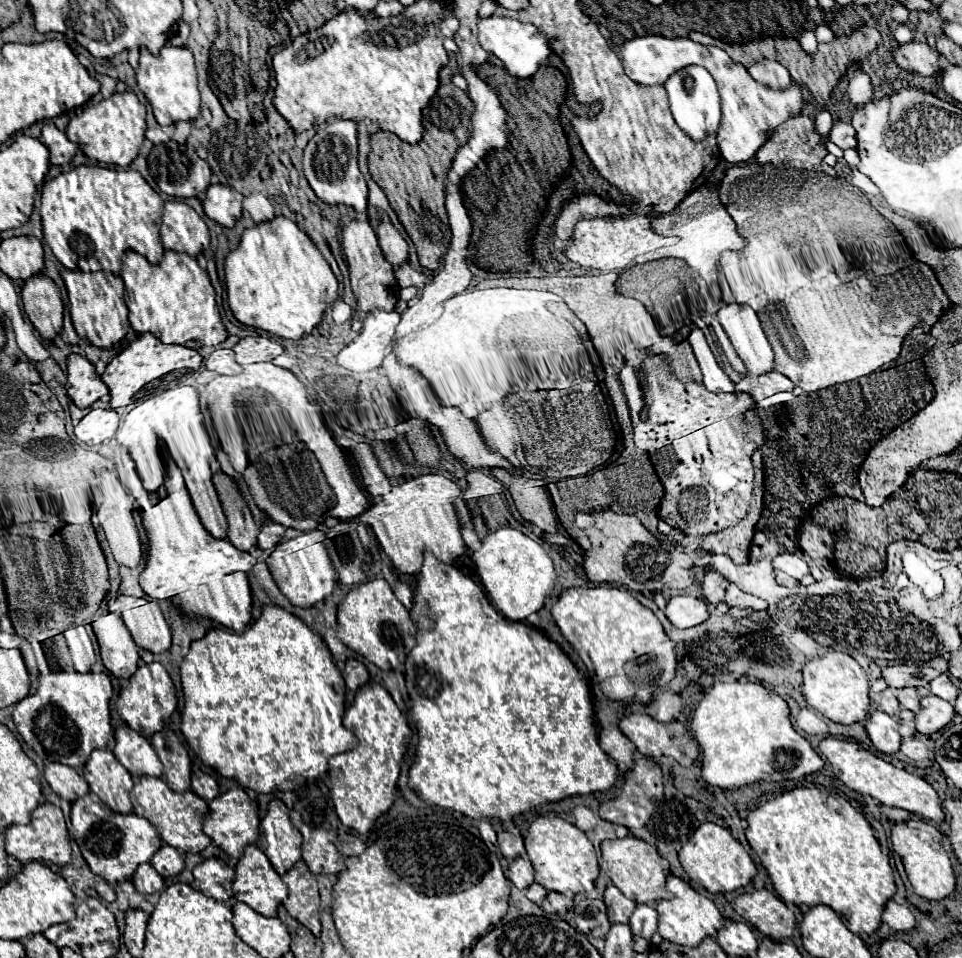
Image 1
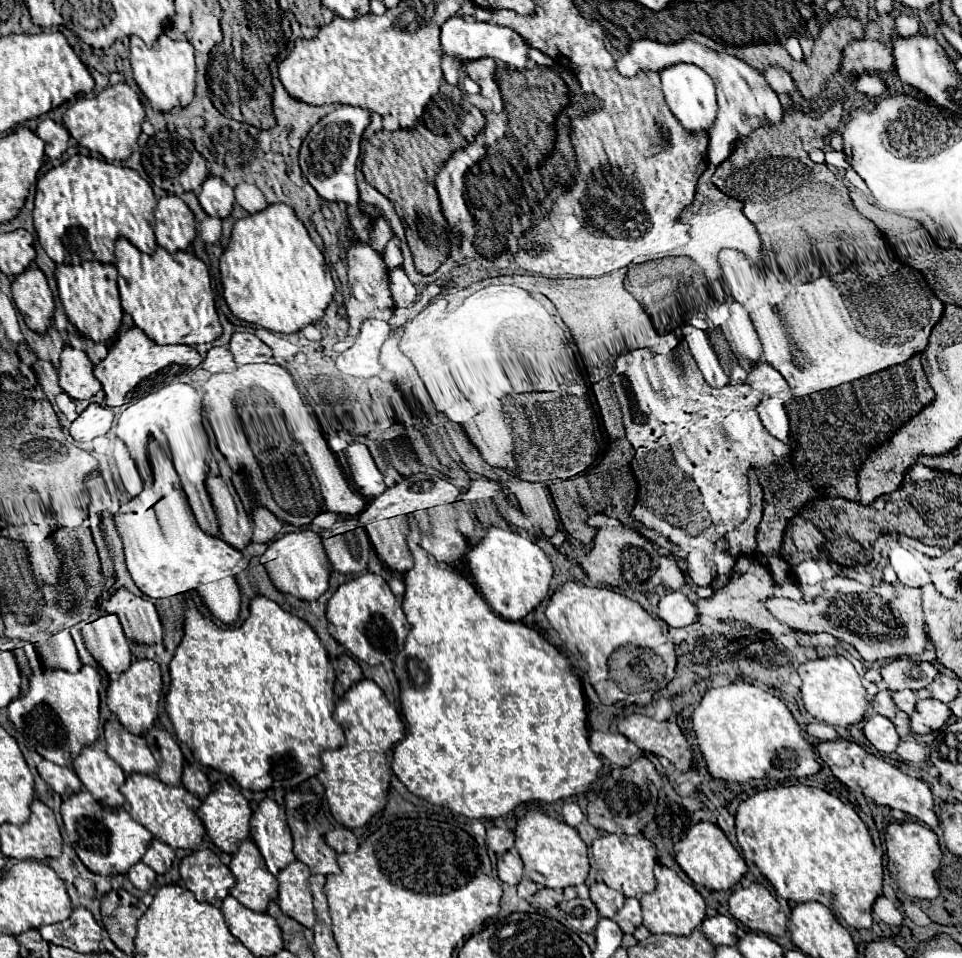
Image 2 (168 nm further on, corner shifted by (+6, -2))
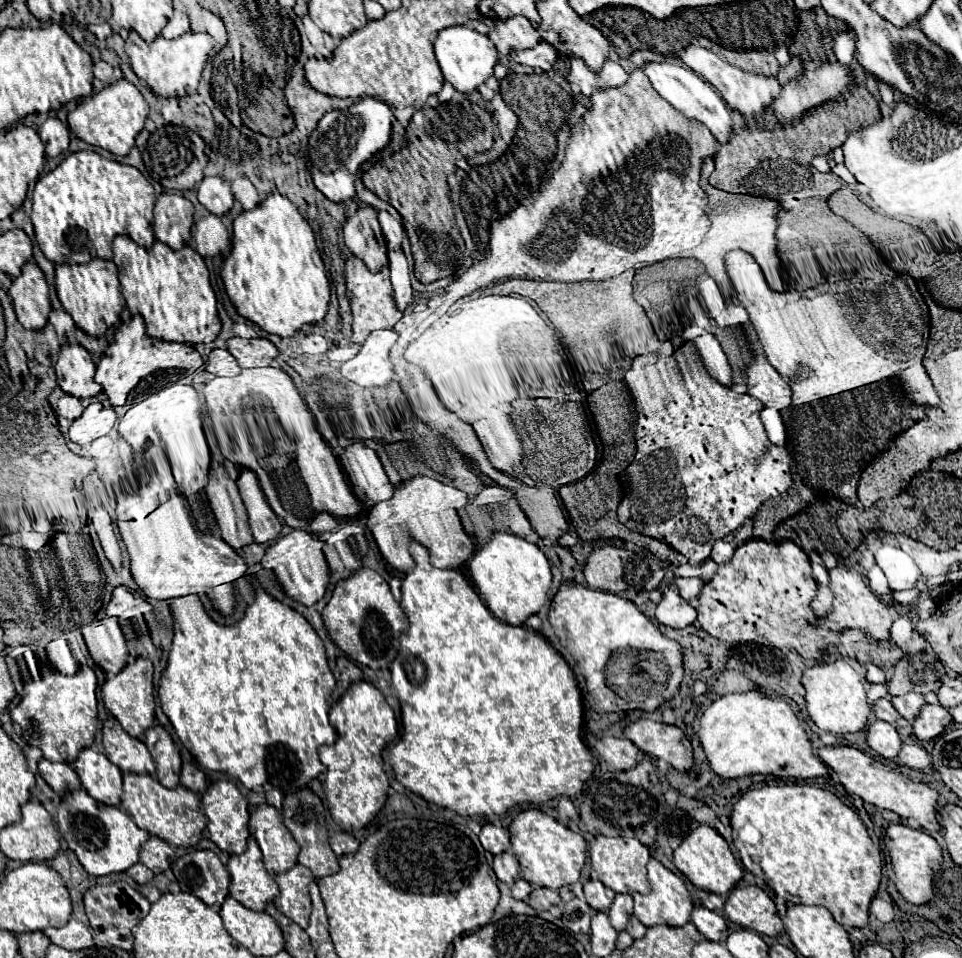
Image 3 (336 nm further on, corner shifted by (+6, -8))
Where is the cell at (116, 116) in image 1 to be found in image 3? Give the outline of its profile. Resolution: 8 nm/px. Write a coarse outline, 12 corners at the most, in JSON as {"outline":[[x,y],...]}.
{"outline":[[127,79],[69,111],[69,129],[127,155],[149,107]]}

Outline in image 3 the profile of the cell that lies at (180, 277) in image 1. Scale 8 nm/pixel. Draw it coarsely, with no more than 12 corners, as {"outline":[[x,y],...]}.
{"outline":[[113,239],[129,311],[151,337],[219,335],[209,269],[193,247]]}

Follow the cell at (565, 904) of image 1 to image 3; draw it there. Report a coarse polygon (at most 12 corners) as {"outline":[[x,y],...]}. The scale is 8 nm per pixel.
{"outline":[[533,887],[527,903],[547,911],[559,903],[559,895],[545,887]]}

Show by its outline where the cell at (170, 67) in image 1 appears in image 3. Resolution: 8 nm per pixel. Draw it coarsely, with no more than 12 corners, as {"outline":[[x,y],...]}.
{"outline":[[129,31],[135,75],[161,97],[197,91],[215,39],[185,33],[145,43]]}

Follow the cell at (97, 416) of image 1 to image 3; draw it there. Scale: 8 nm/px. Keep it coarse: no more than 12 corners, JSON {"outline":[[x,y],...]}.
{"outline":[[91,403],[69,427],[73,443],[91,443],[115,425],[115,411]]}

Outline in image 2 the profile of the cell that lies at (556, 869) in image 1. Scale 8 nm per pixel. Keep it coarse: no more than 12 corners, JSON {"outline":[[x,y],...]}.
{"outline":[[529,811],[515,829],[523,877],[539,887],[585,883],[577,831]]}

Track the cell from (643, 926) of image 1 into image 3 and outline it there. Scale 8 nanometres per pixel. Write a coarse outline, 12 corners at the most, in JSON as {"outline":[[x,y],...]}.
{"outline":[[617,893],[609,905],[609,921],[617,931],[633,915],[629,893]]}

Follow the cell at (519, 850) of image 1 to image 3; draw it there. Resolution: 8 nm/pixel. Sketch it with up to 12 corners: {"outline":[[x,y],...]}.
{"outline":[[485,823],[479,841],[497,855],[509,849],[509,831]]}

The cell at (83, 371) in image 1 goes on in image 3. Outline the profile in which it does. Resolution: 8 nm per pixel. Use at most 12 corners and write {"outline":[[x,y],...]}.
{"outline":[[79,343],[61,347],[55,371],[59,387],[87,399],[101,391],[95,363]]}

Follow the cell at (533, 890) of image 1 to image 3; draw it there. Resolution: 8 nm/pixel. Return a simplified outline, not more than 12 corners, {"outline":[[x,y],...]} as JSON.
{"outline":[[517,879],[511,887],[513,897],[527,901],[531,893],[531,883]]}

